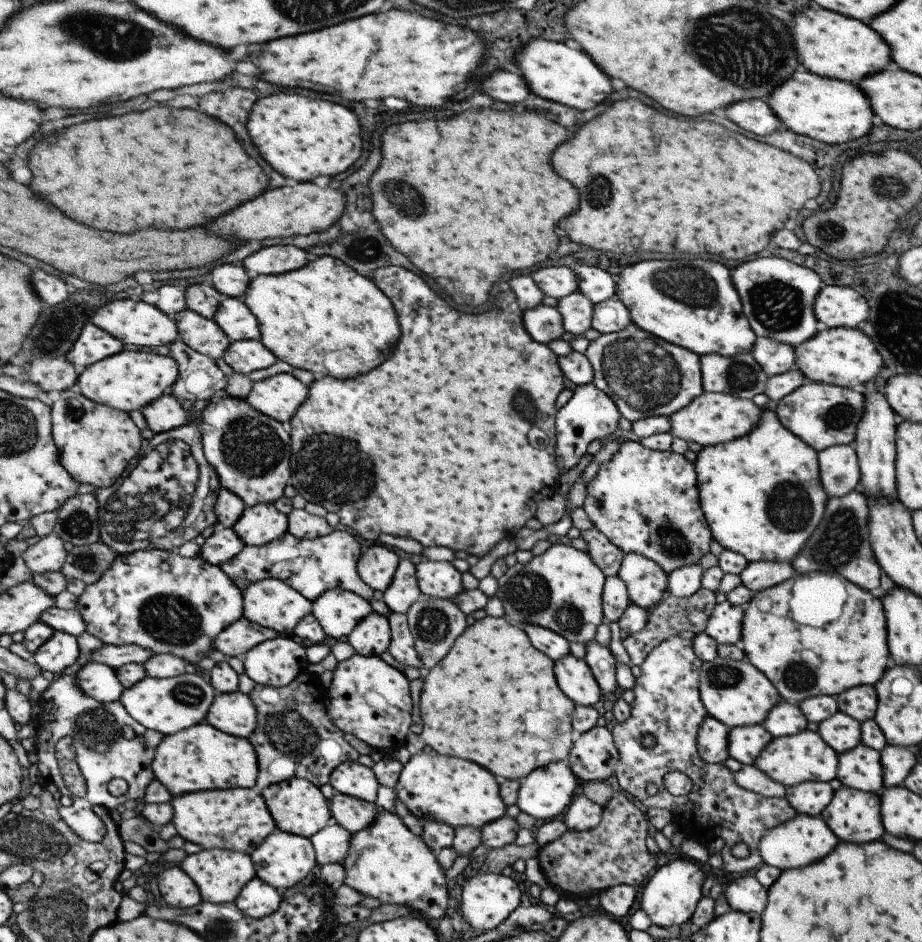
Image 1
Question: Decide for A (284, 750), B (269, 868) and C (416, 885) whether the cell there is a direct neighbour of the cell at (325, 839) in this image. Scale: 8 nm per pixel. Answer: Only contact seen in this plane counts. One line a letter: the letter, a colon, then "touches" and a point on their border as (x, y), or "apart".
A: apart
B: touches (314, 849)
C: touches (349, 848)

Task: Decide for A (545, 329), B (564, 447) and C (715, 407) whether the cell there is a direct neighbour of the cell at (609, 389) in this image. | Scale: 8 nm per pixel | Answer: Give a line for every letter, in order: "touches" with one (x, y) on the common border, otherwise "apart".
A: apart
B: touches (607, 396)
C: touches (685, 404)

